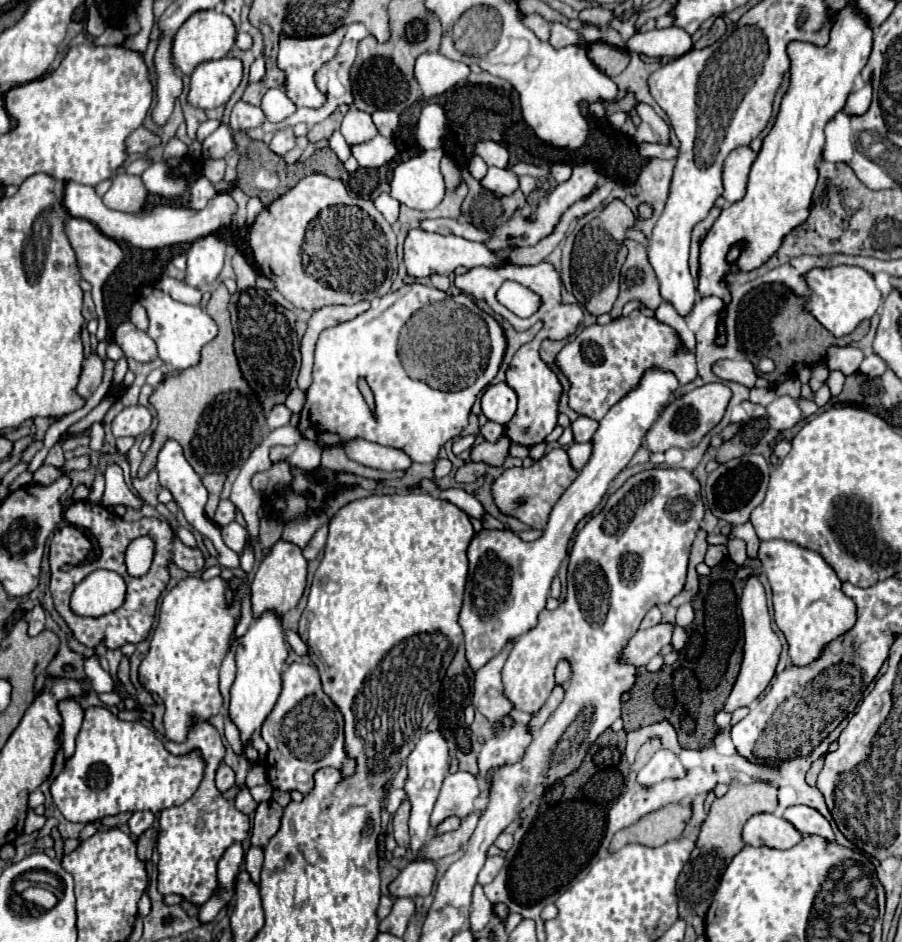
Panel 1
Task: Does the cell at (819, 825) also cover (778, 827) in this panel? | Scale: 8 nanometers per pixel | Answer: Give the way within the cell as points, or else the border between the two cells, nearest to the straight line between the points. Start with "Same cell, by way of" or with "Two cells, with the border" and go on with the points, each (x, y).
Two cells, with the border (783, 817), (803, 837)

